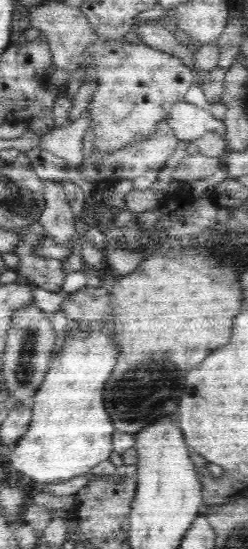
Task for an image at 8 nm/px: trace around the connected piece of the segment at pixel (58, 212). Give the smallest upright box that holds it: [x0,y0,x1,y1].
[37,181,76,245]

